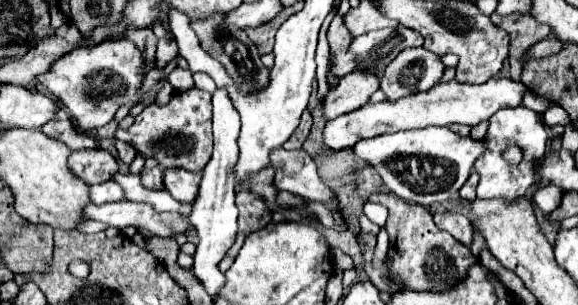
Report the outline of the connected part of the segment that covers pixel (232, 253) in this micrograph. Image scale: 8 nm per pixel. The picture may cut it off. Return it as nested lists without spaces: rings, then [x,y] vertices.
[[[238,192],[236,194],[236,206],[240,210],[240,216],[238,216],[238,236],[236,236],[236,242],[232,244],[232,248],[222,258],[222,262],[218,264],[218,268],[222,272],[226,272],[230,268],[230,264],[238,256],[246,236],[250,232],[254,232],[258,228],[264,228],[266,224],[272,222],[272,212],[268,210],[264,198],[260,198],[260,196],[252,194],[252,192]]]

